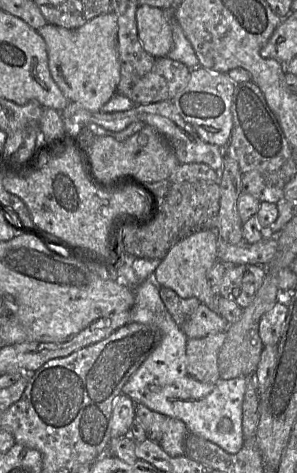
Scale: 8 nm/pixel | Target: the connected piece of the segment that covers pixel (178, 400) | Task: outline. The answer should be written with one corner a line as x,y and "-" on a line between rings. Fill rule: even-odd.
166,314
166,318
163,319
163,321
155,321
155,324
150,324
150,325
155,325
157,326
161,331
162,331
162,340
158,347
146,358
146,360
141,364
141,366
132,374
132,376
128,379
128,381
124,384
122,388
122,393
130,397
135,403
140,403
147,408
149,408
152,411
158,412
160,414
163,414
166,417
170,418
176,418
181,420
186,427
188,428
189,432
191,434
196,434
214,444
219,446
221,449
223,449
225,452
229,454
235,454
239,452
243,446
244,443
244,435
242,431
242,404
243,404
243,399
244,399
244,394
245,394
245,387
246,387
246,381
245,377
238,377
238,378
233,378
233,379
219,379
216,383
214,384
206,384
202,383
193,377
191,377
186,368
186,343
188,340
188,337
186,334
183,332
183,330
174,322
170,314
-
223,418
229,418
232,423
233,423
233,428
229,433
221,433
218,430
218,423
220,422
221,419

